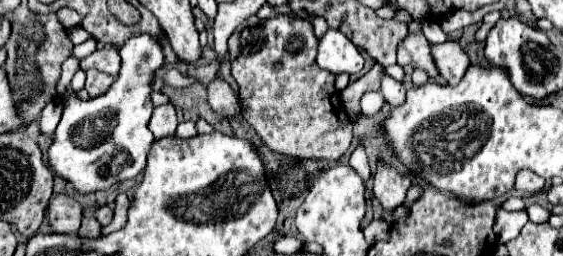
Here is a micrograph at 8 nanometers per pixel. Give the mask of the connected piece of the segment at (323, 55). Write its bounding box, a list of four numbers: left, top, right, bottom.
[316,29,364,75]

